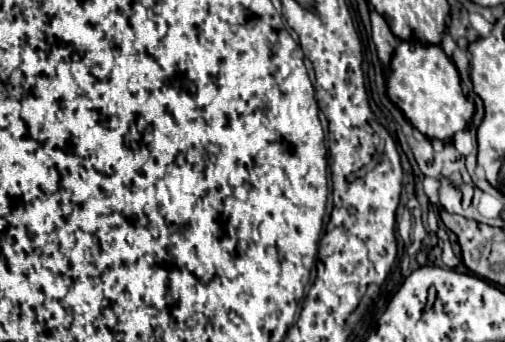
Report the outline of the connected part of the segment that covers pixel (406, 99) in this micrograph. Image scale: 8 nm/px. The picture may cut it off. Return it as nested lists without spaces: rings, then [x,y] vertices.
[[[416,40],[400,42],[390,62],[388,98],[406,114],[420,134],[432,140],[450,142],[456,132],[464,130],[476,114],[474,102],[462,94],[460,76],[454,62],[438,46],[422,46]]]

